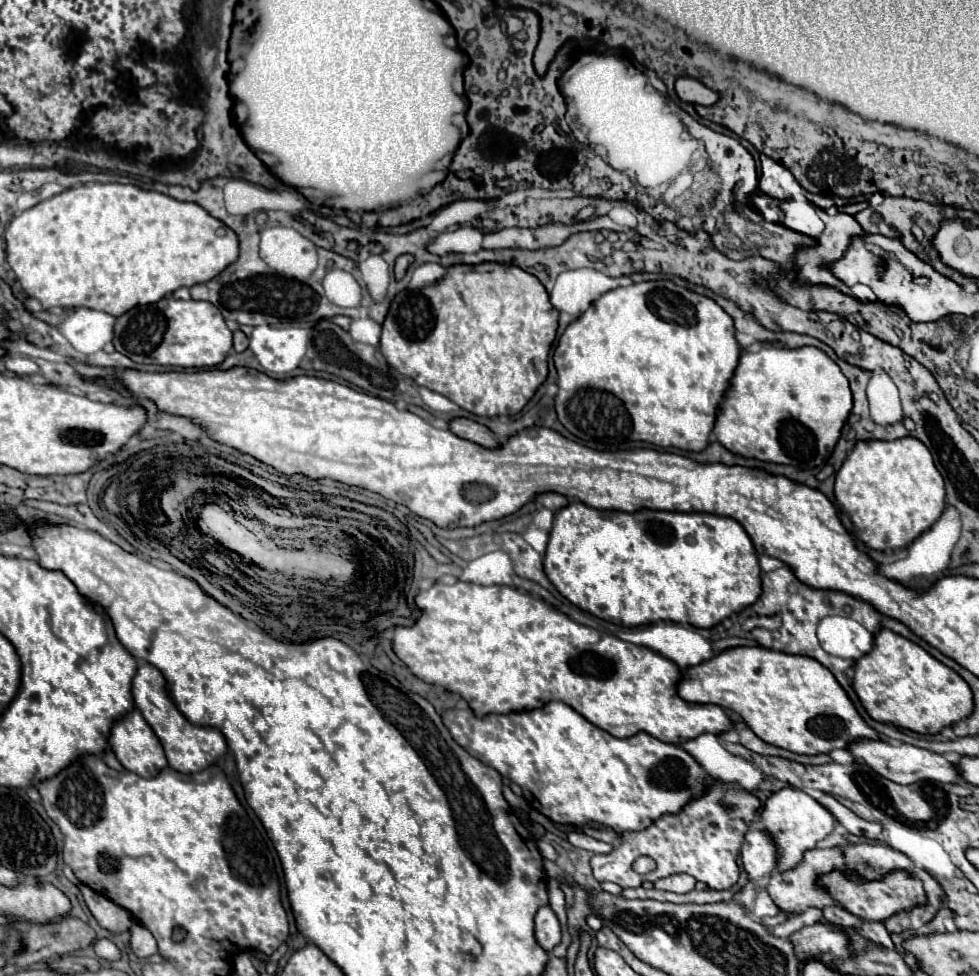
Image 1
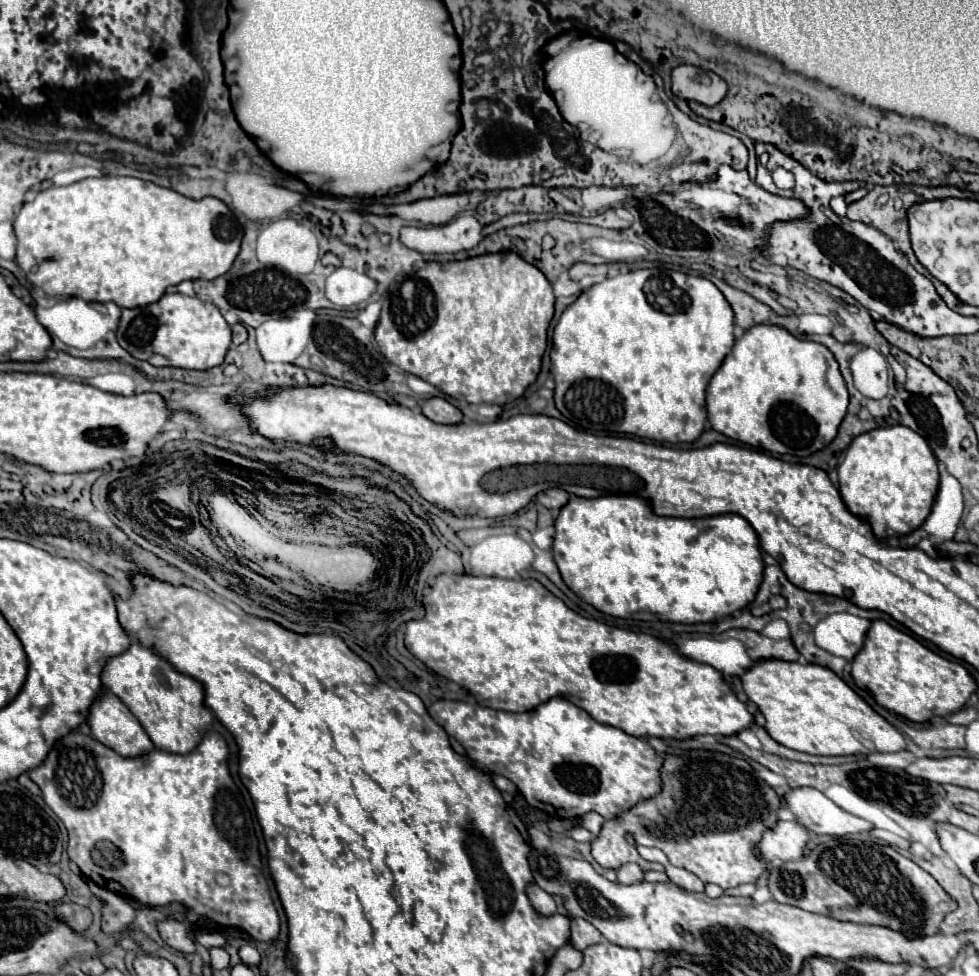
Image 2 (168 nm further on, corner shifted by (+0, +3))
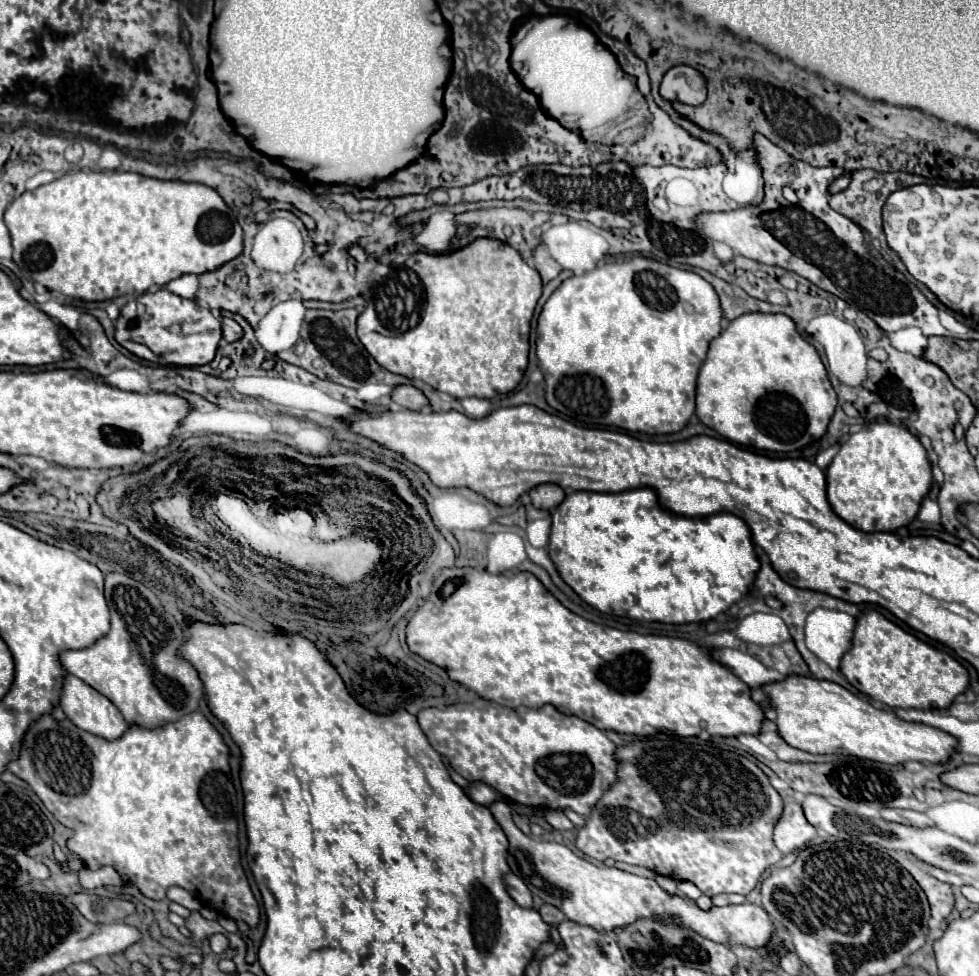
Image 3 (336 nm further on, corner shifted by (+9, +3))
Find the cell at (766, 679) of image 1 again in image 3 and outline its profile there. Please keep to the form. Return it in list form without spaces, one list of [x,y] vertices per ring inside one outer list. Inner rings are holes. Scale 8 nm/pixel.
[[[786,677],[780,683],[766,685],[764,691],[776,705],[776,725],[782,739],[802,751],[808,753],[838,753],[838,755],[852,755],[868,761],[888,763],[888,765],[904,765],[906,761],[920,761],[920,763],[946,763],[952,753],[956,751],[956,739],[936,727],[924,723],[912,723],[900,719],[892,709],[876,709],[868,701],[852,695],[848,689],[832,683],[832,681],[818,681],[812,677]]]

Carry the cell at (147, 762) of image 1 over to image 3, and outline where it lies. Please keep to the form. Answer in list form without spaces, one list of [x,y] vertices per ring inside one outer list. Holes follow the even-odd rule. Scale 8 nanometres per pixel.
[[[70,673],[64,675],[60,707],[74,725],[110,741],[128,729],[126,719],[108,697]]]

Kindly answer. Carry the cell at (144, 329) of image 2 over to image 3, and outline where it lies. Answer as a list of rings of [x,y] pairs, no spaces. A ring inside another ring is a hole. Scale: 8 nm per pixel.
[[[166,289],[142,293],[120,309],[116,321],[116,341],[140,359],[158,365],[200,367],[214,359],[222,337],[220,321],[208,307],[200,307],[196,301],[182,299]]]

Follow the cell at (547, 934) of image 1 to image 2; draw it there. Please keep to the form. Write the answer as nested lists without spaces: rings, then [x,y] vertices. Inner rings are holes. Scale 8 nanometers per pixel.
[[[531,883],[531,885],[527,887],[527,897],[529,897],[533,909],[535,909],[539,915],[543,915],[543,917],[555,915],[557,907],[555,907],[553,897],[551,897],[549,893],[545,893],[541,887],[537,887],[535,883]]]

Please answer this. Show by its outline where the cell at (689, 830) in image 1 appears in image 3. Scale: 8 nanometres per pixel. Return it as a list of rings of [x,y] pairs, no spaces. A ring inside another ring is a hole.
[[[644,737],[644,739],[634,739],[632,743],[628,743],[624,747],[618,747],[616,749],[616,763],[618,763],[616,783],[612,783],[608,787],[604,797],[600,797],[600,801],[596,803],[596,809],[592,809],[592,813],[584,819],[586,821],[584,827],[580,827],[578,833],[576,833],[576,847],[582,853],[586,853],[588,857],[598,859],[598,861],[604,861],[604,859],[612,857],[614,861],[640,865],[640,867],[652,869],[658,875],[672,877],[676,881],[690,881],[708,897],[714,897],[718,893],[748,895],[756,887],[756,883],[760,881],[764,871],[768,867],[776,865],[784,857],[772,841],[772,829],[776,827],[776,821],[780,819],[780,813],[782,813],[782,797],[770,785],[764,771],[756,763],[752,763],[748,757],[744,757],[736,751],[722,751],[718,747],[712,747],[710,743],[688,743],[680,737]]]

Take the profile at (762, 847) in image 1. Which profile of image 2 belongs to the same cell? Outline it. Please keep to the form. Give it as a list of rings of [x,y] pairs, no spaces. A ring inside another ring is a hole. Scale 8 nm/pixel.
[[[779,821],[773,829],[763,833],[761,841],[755,845],[755,855],[765,863],[773,863],[775,859],[799,859],[803,857],[807,837],[807,829],[797,821]]]

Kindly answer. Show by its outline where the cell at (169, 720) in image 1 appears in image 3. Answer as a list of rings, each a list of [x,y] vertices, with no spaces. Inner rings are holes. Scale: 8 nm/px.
[[[126,573],[104,575],[104,597],[110,609],[110,631],[90,647],[60,651],[60,665],[68,673],[80,677],[84,683],[94,687],[104,697],[108,697],[120,709],[128,723],[152,729],[196,711],[198,701],[204,695],[204,685],[192,663],[178,657],[178,651],[186,641],[184,627],[174,619],[172,613],[164,609],[162,601],[156,597],[156,593],[152,593],[150,587],[146,587],[142,581],[136,581]]]

